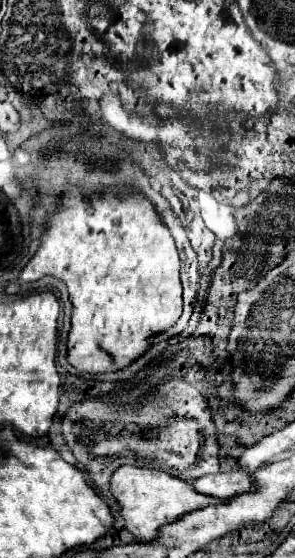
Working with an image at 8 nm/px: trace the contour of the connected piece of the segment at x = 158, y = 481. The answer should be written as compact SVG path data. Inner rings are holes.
M138 465L118 467L110 479L110 491L116 497L116 501L120 503L124 529L128 533L132 533L134 539L138 539L138 541L148 541L148 539L156 537L160 525L172 523L176 517L180 517L184 513L220 503L220 499L212 499L212 497L196 493L188 483L184 483L182 479L178 479L166 471L138 467Z

